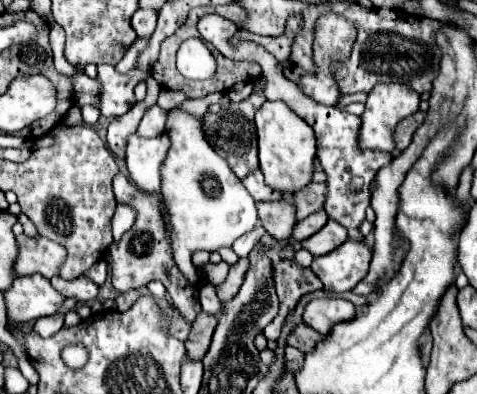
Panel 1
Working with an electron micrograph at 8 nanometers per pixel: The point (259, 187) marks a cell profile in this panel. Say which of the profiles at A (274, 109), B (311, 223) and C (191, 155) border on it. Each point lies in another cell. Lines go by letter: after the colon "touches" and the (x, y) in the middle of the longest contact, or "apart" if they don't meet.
A: touches (270, 187)
B: apart
C: touches (247, 191)

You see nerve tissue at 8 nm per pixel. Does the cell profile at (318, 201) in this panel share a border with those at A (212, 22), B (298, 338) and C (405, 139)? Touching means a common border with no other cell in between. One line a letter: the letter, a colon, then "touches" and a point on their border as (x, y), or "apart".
A: touches (325, 195)
B: apart
C: apart

